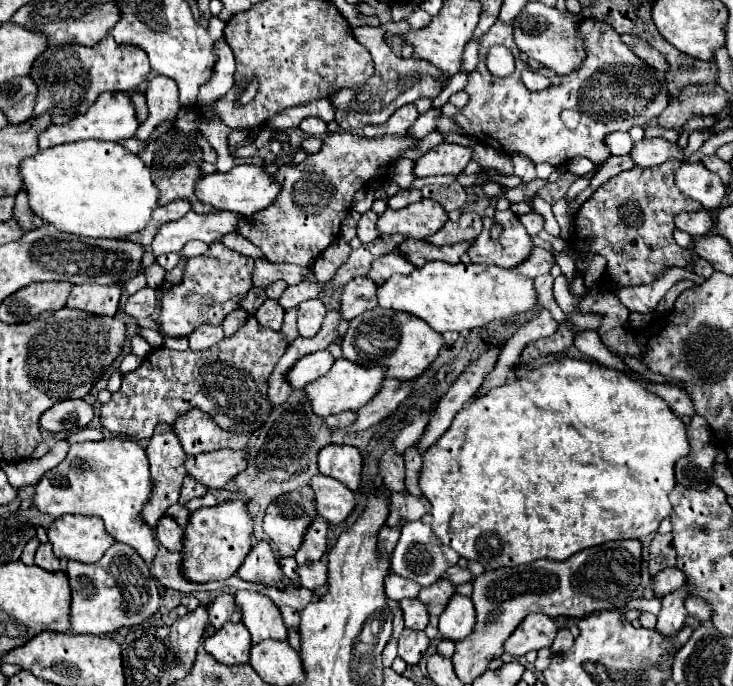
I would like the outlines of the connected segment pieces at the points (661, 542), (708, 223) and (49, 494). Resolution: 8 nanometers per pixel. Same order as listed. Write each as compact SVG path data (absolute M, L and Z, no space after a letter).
M656 534L654 540L650 542L650 556L648 556L648 568L651 575L651 583L645 588L643 597L645 599L654 598L652 582L654 574L660 572L666 566L676 566L676 550L672 546L672 536L670 534Z
M706 210L686 212L686 214L680 216L680 230L688 232L692 238L704 236L706 232L710 232L712 226L714 226L714 220Z
M104 438L100 442L72 444L68 456L36 484L32 504L52 518L64 514L98 516L106 524L106 532L122 544L132 546L146 564L156 554L156 534L140 518L142 506L152 494L152 480L144 448L130 438Z

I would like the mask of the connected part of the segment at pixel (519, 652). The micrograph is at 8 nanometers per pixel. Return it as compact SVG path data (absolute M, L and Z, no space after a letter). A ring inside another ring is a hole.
M528 614L514 634L504 642L504 650L510 656L524 656L530 650L548 648L558 632L554 618L544 614Z

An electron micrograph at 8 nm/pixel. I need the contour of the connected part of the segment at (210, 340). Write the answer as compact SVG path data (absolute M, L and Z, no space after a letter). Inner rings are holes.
M200 324L200 328L196 328L192 336L188 336L192 350L206 350L216 342L220 342L222 338L224 338L222 326L214 326L214 324Z

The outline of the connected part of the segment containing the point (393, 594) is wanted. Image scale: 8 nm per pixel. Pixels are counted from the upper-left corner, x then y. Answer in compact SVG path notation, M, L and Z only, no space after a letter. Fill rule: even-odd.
M388 574L386 576L386 596L390 600L404 600L404 598L416 598L420 592L420 584L396 576L396 574Z

